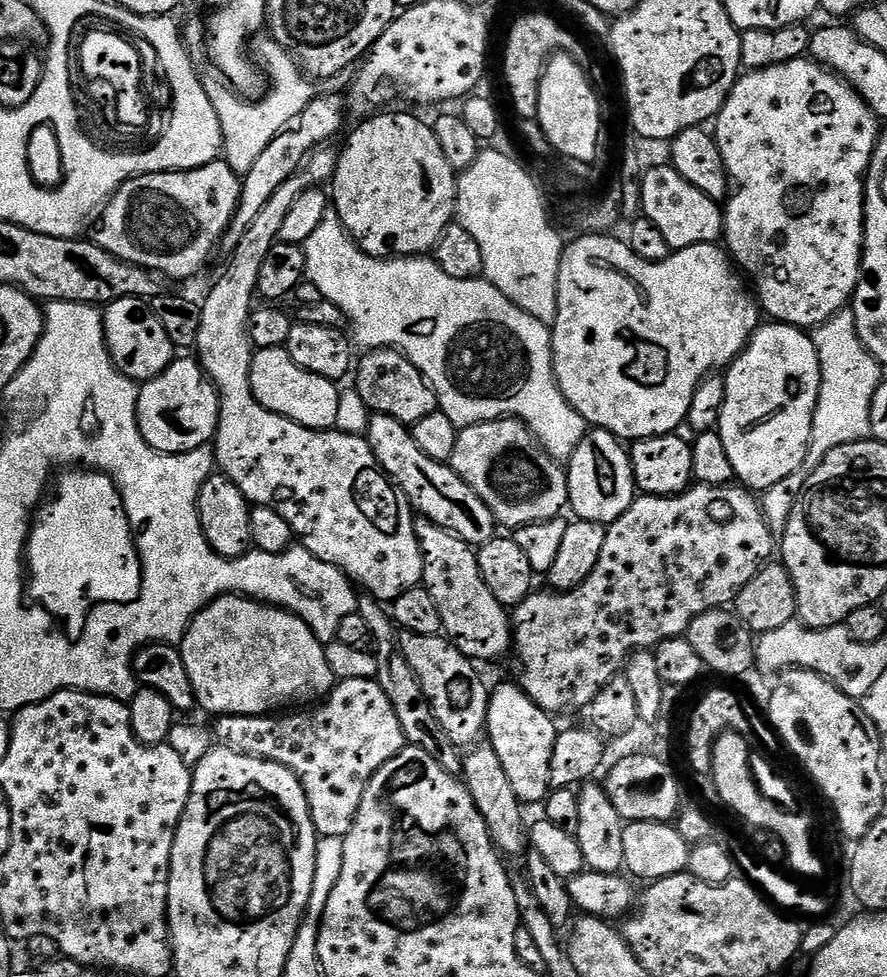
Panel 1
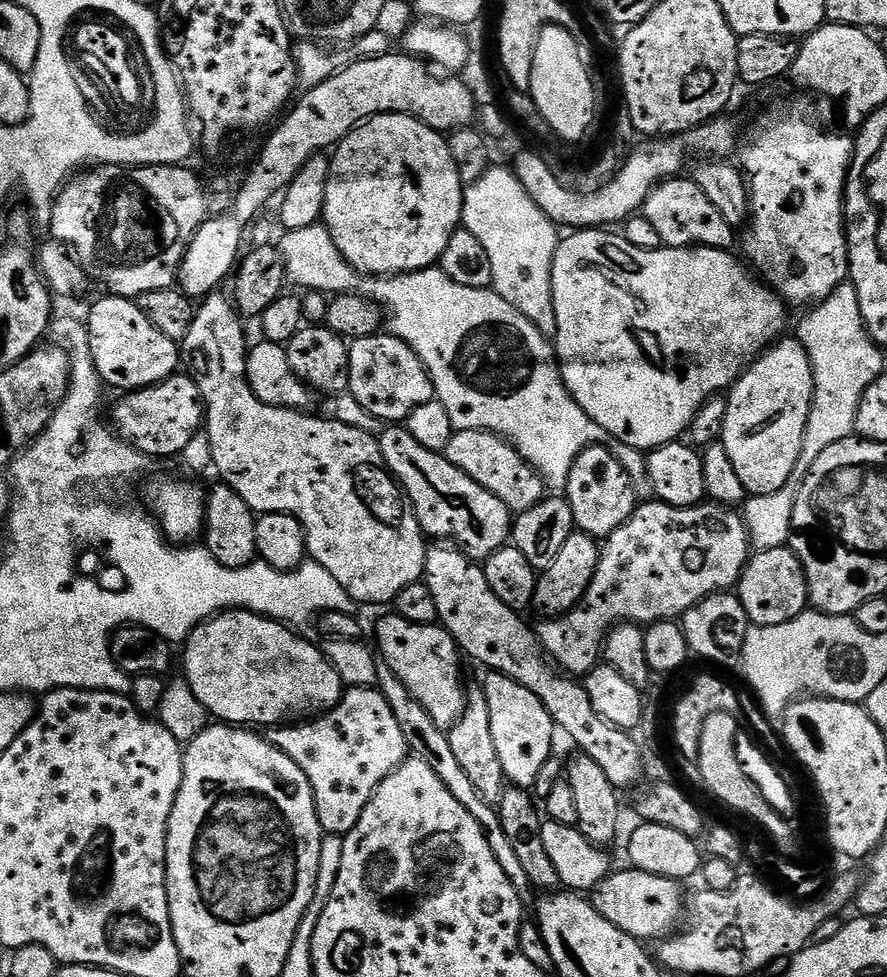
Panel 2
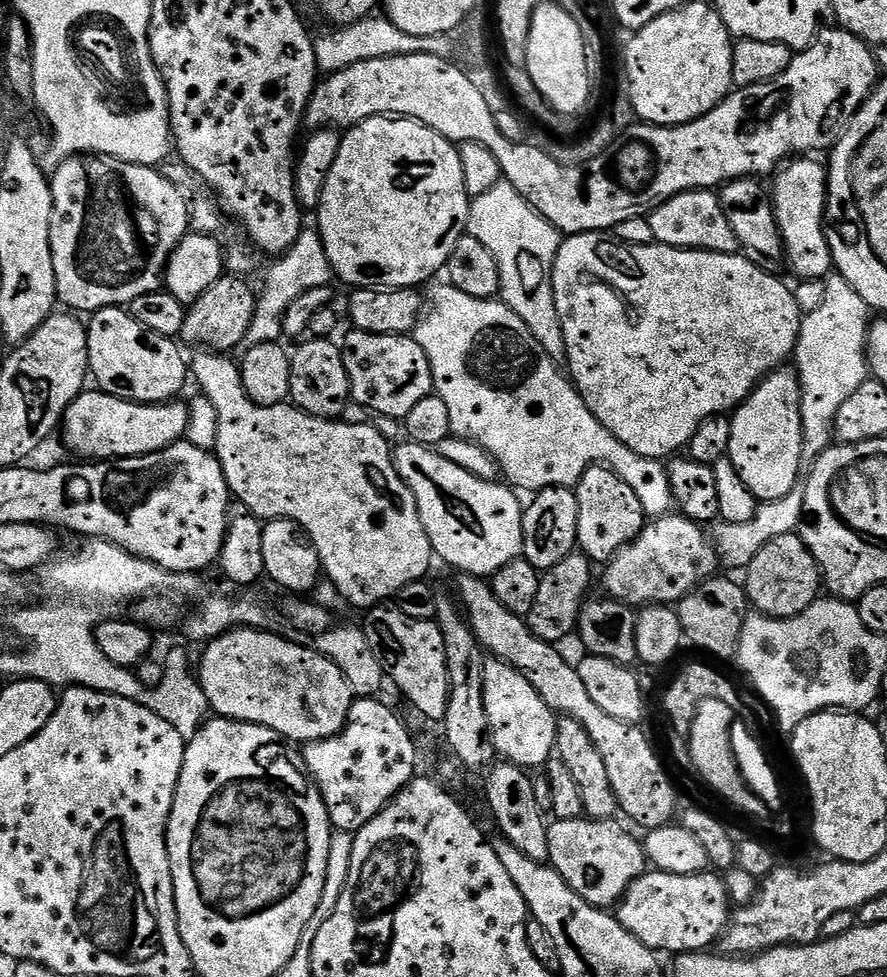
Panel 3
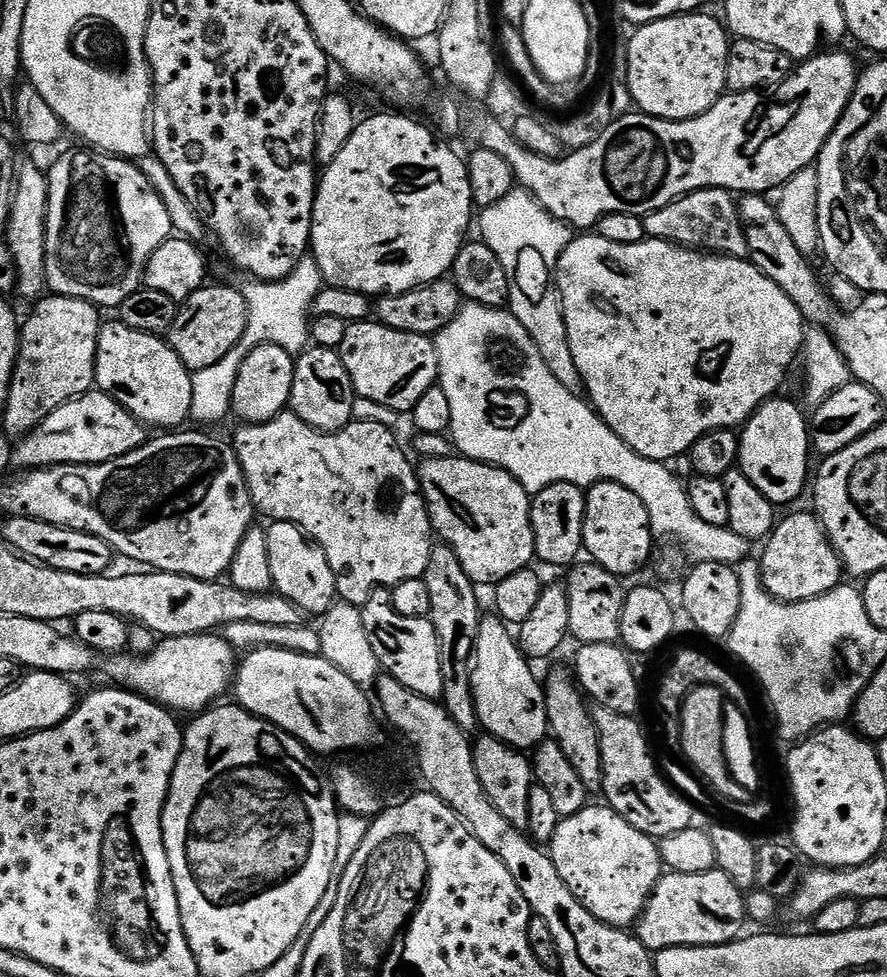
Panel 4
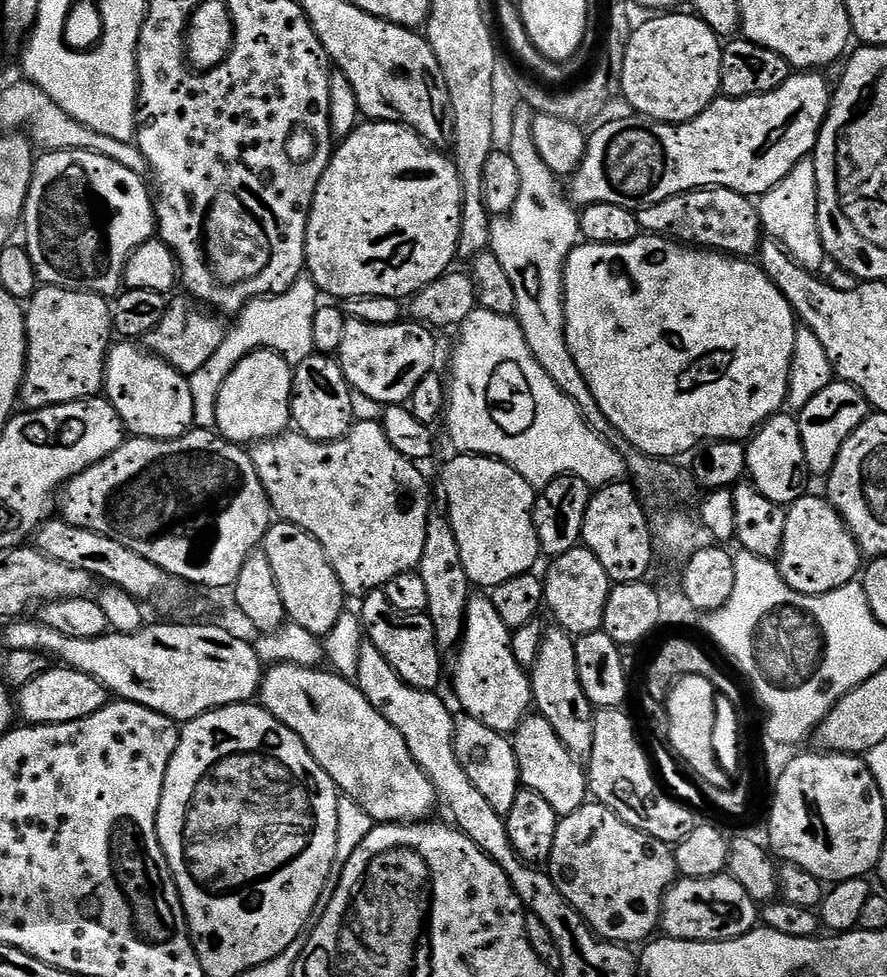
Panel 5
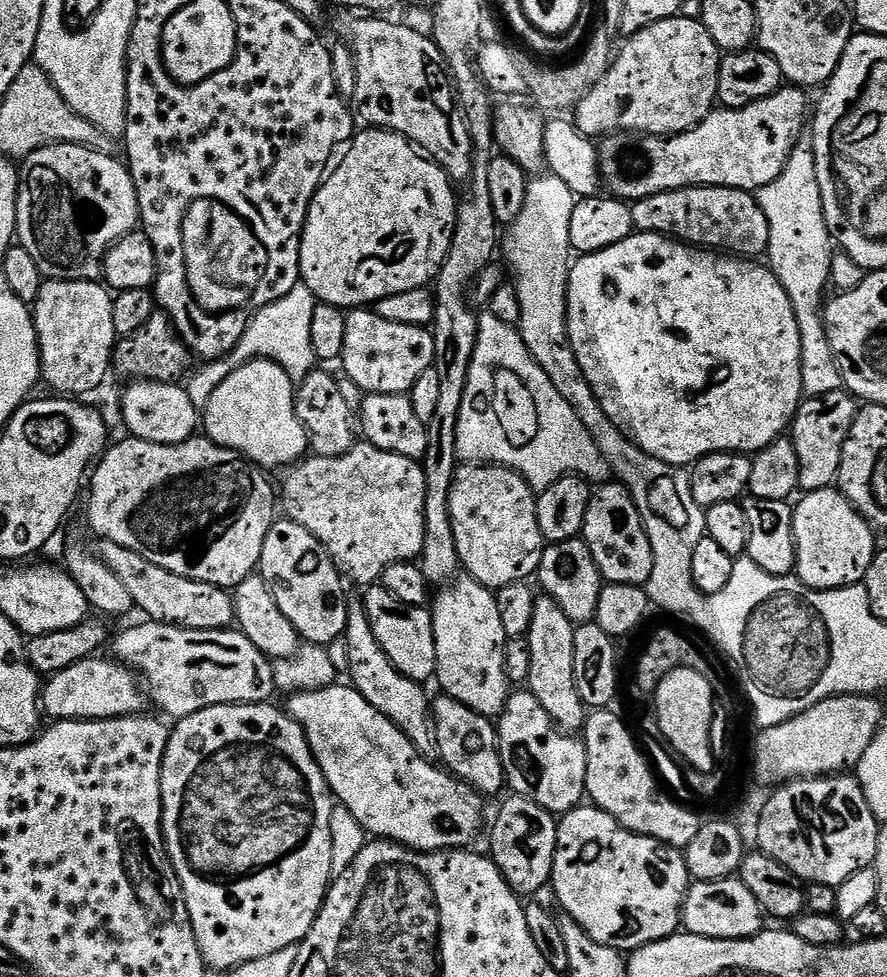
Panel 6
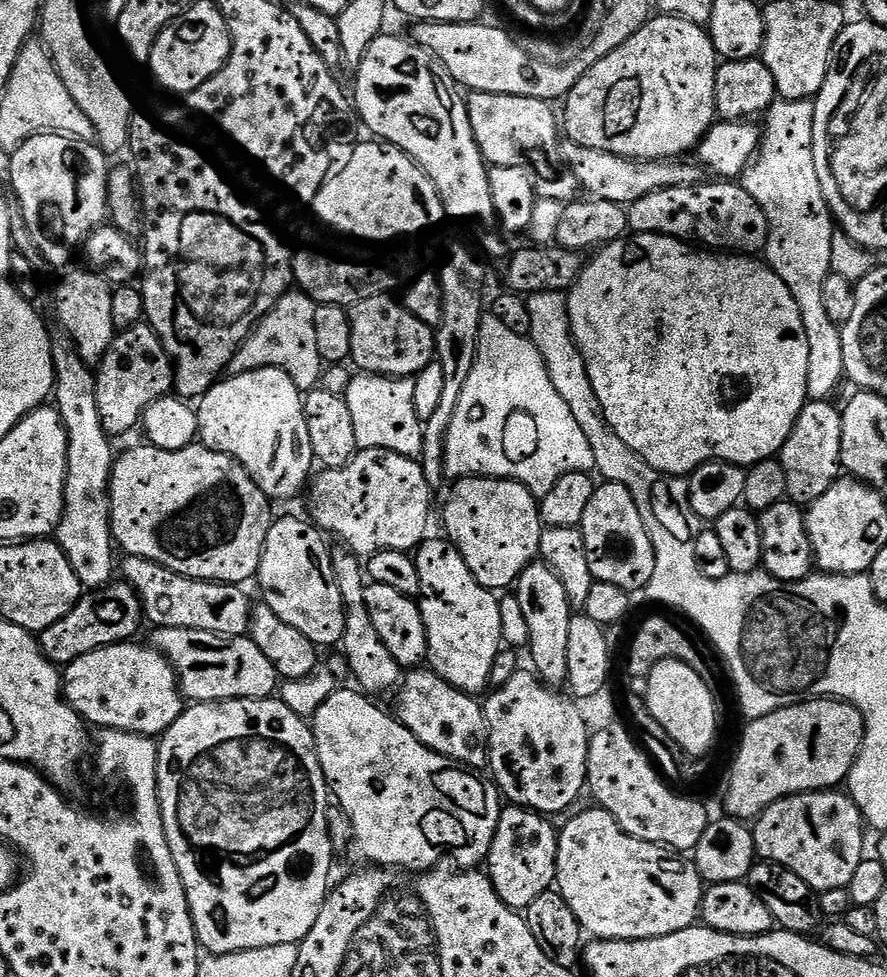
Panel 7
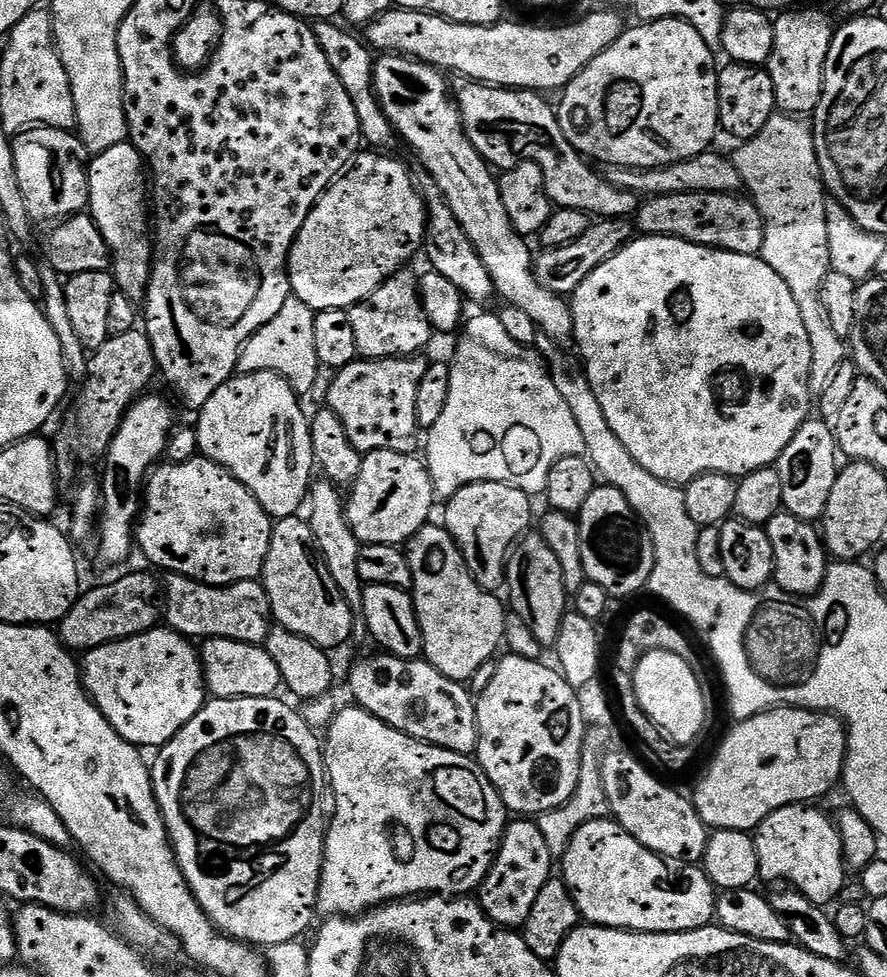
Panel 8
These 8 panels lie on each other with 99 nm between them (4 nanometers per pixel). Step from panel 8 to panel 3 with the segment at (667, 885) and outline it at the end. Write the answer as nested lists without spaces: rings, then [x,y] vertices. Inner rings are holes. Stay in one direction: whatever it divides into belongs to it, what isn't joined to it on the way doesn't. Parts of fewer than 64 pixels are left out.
[[[556,820],[549,823],[550,861],[556,873],[596,908],[612,910],[624,899],[628,887],[646,871],[644,845],[622,825],[611,820]]]

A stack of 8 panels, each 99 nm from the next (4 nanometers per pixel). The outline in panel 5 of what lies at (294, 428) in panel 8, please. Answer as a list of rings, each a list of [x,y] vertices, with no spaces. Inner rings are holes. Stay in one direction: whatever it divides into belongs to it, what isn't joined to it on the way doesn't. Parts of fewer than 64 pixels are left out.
[[[267,350],[251,352],[234,370],[230,370],[230,378],[222,382],[222,390],[218,390],[218,406],[216,407],[216,427],[224,439],[231,444],[251,446],[262,440],[272,440],[289,431],[292,424],[292,374],[293,365],[287,364],[279,354]]]

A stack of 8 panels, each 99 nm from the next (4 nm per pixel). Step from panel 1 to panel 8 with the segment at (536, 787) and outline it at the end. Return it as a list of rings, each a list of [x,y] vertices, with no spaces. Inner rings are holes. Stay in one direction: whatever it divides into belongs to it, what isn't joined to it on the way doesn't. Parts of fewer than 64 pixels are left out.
[[[425,524],[406,545],[412,575],[410,595],[424,639],[422,656],[446,674],[446,678],[468,682],[482,662],[493,659],[501,651],[506,608],[504,612],[499,595],[487,592],[474,582],[460,547],[447,528],[436,524]]]

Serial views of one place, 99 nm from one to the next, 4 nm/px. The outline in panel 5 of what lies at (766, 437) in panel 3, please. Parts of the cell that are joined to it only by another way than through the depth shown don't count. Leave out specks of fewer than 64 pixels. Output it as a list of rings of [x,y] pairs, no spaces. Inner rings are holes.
[[[777,414],[771,416],[767,422],[756,429],[754,435],[747,441],[748,470],[750,483],[770,502],[778,502],[785,506],[793,504],[795,500],[805,495],[804,451],[802,450],[802,434],[800,422],[795,415]]]

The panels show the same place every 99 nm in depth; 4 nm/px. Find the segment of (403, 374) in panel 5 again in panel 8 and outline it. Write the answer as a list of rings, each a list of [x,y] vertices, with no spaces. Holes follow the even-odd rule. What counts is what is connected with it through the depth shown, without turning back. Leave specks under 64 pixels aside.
[[[408,270],[395,272],[363,300],[347,309],[350,323],[354,325],[354,342],[358,342],[357,357],[365,360],[385,360],[395,356],[415,356],[434,339],[426,310],[422,310],[420,285]]]

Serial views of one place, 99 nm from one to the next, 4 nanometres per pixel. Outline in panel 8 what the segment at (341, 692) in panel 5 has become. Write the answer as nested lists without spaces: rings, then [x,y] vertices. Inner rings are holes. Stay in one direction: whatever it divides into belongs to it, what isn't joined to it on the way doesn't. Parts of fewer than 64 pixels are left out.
[[[341,707],[332,720],[332,725],[326,729],[326,735],[322,740],[324,767],[327,779],[330,781],[331,795],[336,798],[336,813],[331,816],[326,828],[324,861],[320,871],[316,908],[324,911],[323,915],[328,918],[334,916],[355,918],[363,913],[371,912],[374,908],[379,908],[381,904],[420,898],[425,894],[443,894],[449,898],[464,898],[475,893],[479,889],[480,883],[486,878],[492,865],[492,859],[496,857],[496,850],[500,847],[500,839],[504,836],[506,809],[498,790],[471,755],[446,750],[438,747],[437,744],[425,744],[422,740],[415,740],[413,736],[407,736],[404,732],[394,730],[386,722],[374,718],[374,714],[370,714],[365,708],[351,707]]]

